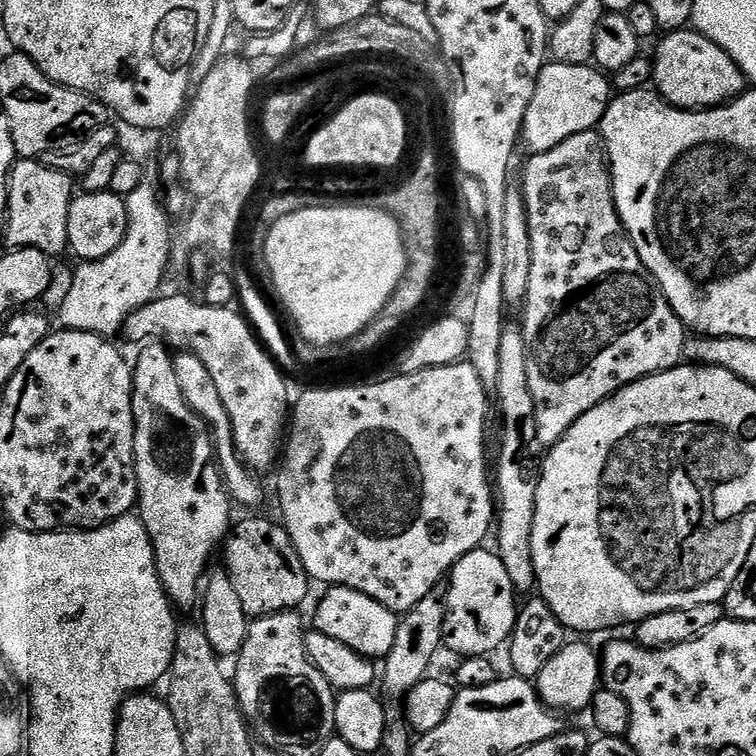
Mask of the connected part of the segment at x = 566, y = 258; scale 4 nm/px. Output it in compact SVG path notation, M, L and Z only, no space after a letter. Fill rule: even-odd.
M599 131L574 134L566 138L566 142L558 142L554 150L538 152L527 158L529 160L524 168L522 187L530 226L530 290L522 305L524 311L522 331L526 342L526 374L530 374L530 394L534 394L534 414L538 418L538 441L541 445L551 446L563 438L566 430L570 430L570 426L574 426L574 422L578 422L582 414L594 410L594 406L598 406L603 400L608 400L627 384L633 384L643 376L653 376L656 372L669 372L671 368L677 367L685 359L686 329L668 299L665 298L663 290L650 274L650 270L646 270L642 258L638 256L638 250L634 250L634 242L628 237L628 232L620 220L614 202L612 174L608 171L608 158Z

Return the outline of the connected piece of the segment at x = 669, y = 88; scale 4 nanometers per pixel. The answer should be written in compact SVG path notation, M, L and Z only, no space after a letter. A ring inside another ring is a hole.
M672 30L661 36L651 78L661 100L675 108L703 110L728 104L746 90L743 70L710 38L695 30Z

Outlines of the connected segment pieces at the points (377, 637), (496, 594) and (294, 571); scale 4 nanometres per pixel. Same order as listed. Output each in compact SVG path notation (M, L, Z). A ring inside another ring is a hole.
M332 586L325 592L328 593L321 598L316 608L319 631L330 634L330 638L338 638L338 642L350 646L350 650L369 658L383 658L390 654L394 646L394 634L398 634L400 625L397 613L353 588Z
M484 546L476 548L459 560L450 573L452 585L446 588L448 613L444 619L443 647L457 652L460 658L496 654L492 652L499 648L501 651L507 645L516 625L518 593L499 555L486 549Z
M244 520L241 524L239 521L226 540L228 577L238 593L238 602L252 618L299 609L308 596L310 577L306 566L302 566L290 534L273 520Z

